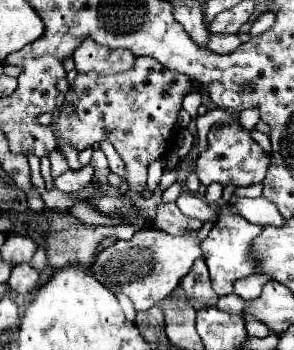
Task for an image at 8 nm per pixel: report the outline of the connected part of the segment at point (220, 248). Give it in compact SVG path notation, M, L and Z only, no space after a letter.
M229 205L221 207L219 221L213 225L207 239L201 243L203 259L205 259L209 273L211 273L211 283L219 295L233 293L233 281L255 273L255 261L249 257L249 249L251 249L251 241L261 233L261 229L263 227L253 225L239 215L233 215L229 211Z

